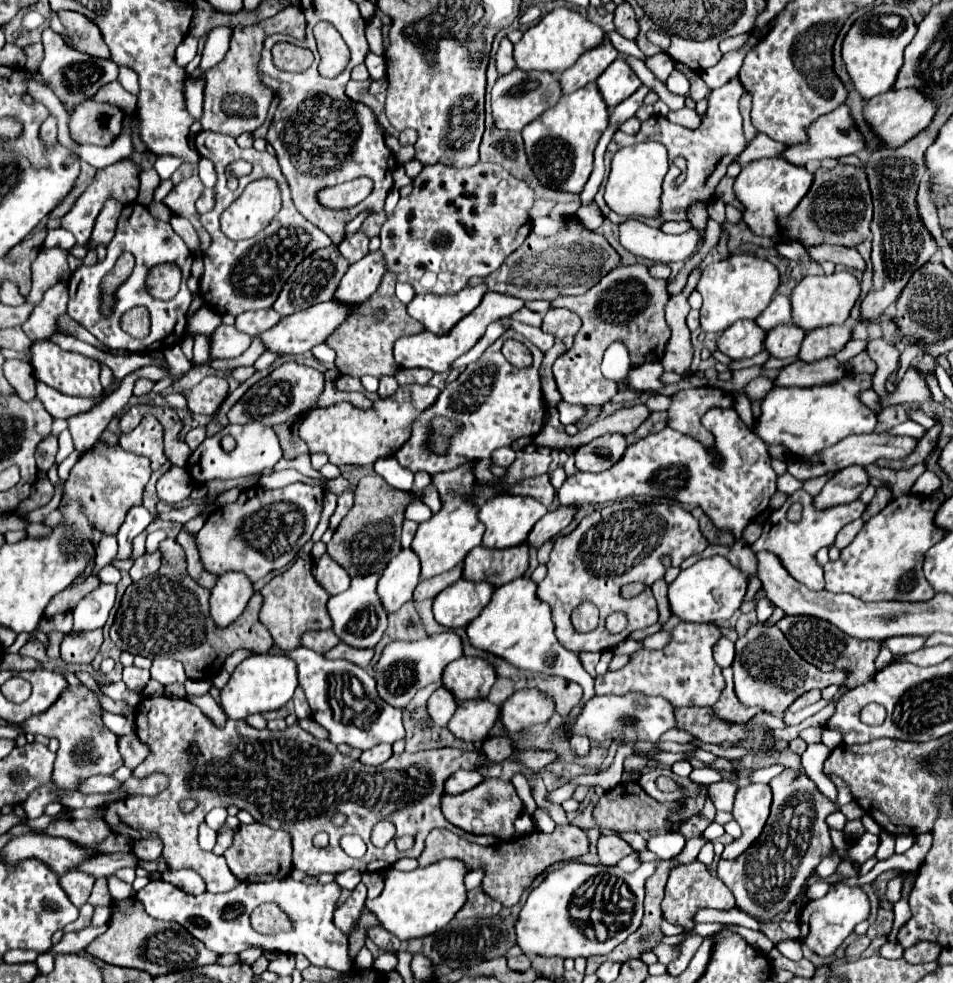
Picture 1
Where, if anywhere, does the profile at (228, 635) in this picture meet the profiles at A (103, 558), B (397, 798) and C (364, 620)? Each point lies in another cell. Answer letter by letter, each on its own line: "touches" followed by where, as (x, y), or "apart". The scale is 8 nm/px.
A: apart
B: touches (260, 652)
C: apart

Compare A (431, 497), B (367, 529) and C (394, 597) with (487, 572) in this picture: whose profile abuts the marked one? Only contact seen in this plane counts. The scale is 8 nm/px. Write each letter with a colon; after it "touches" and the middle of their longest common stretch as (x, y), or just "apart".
A: apart
B: apart
C: apart

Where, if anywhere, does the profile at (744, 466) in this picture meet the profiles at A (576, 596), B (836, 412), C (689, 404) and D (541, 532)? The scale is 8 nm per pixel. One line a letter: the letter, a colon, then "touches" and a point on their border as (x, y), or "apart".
A: touches (631, 498)
B: touches (761, 438)
C: touches (704, 426)
D: touches (569, 504)

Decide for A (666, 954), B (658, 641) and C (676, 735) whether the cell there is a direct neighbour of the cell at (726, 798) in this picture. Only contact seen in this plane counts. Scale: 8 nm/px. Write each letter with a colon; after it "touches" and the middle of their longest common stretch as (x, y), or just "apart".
A: apart
B: apart
C: apart

